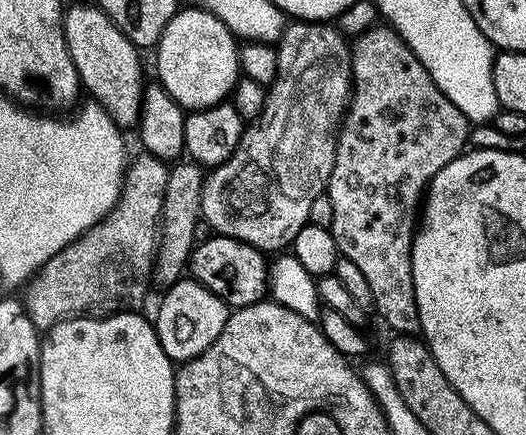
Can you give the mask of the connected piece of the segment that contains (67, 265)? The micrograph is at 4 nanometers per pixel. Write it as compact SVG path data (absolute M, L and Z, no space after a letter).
M142 150L139 153L135 160L133 157L127 163L122 194L112 211L68 246L64 246L64 250L52 254L52 258L48 258L48 262L44 262L44 266L38 269L25 285L26 313L28 318L32 318L35 328L48 330L53 324L83 314L99 317L141 309L141 304L146 300L146 291L152 288L154 260L158 257L158 237L164 206L164 186L168 186L170 168L167 161L156 158L148 151Z

